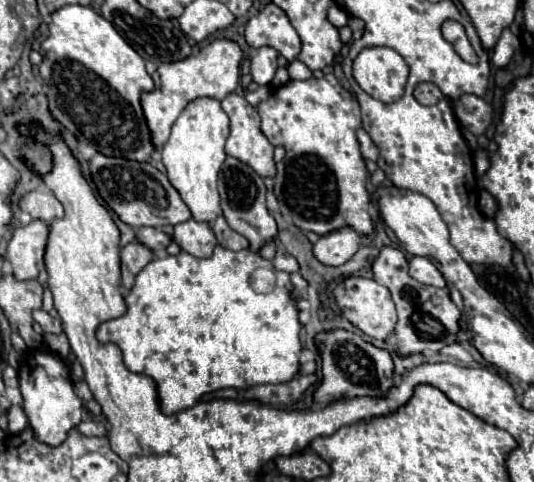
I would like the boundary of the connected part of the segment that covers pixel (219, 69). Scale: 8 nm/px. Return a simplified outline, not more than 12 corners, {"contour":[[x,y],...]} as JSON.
{"contour":[[215,38],[183,62],[159,64],[141,106],[161,148],[191,100],[223,100],[243,52]]}

